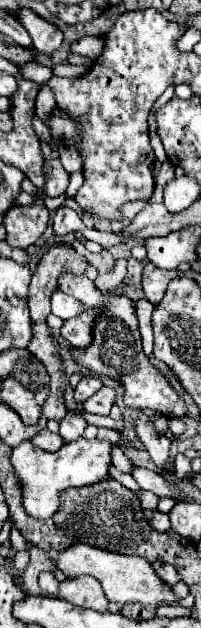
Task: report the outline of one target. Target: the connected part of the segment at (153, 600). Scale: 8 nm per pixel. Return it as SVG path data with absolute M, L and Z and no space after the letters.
M77 542L65 548L63 552L57 554L53 560L55 568L59 568L67 578L77 578L77 576L93 576L101 582L105 596L111 602L119 604L129 604L129 602L139 602L143 606L157 606L159 602L175 602L177 598L171 594L171 588L165 586L157 574L153 572L151 564L145 558L139 556L123 556L115 552L105 552L103 548L91 548L91 544Z

